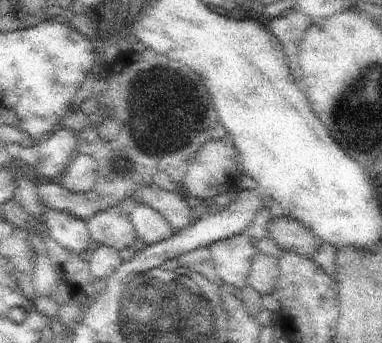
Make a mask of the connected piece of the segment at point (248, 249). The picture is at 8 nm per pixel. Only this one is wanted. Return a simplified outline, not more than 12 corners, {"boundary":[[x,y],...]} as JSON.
{"boundary":[[248,231],[213,243],[224,283],[243,289],[259,252]]}

